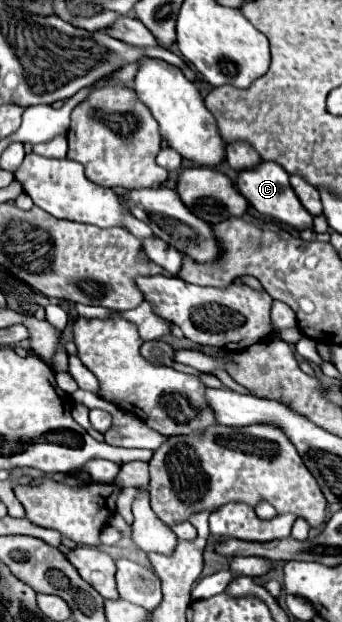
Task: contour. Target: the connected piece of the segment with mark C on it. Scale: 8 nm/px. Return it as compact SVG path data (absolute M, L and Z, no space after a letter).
M261 161L253 169L239 171L237 189L261 215L287 223L299 231L305 227L313 227L313 217L303 209L303 205L299 205L299 199L295 197L295 191L289 185L289 175L281 165L271 163L271 161Z

